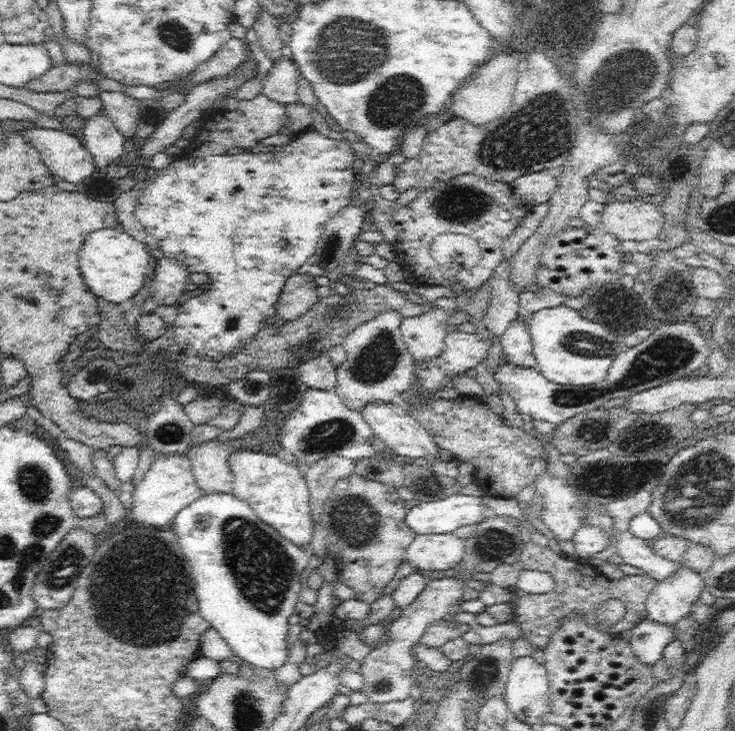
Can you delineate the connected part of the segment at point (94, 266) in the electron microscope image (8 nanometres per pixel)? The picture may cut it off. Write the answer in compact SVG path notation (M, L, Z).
M118 227L88 233L80 250L80 272L91 291L104 302L122 303L140 297L145 290L146 274L152 271L152 265L153 259L148 247Z

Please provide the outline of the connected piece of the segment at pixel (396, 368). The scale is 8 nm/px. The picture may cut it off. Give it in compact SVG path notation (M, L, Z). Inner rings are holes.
M382 310L374 320L364 322L346 336L343 346L347 358L337 366L334 390L348 409L360 413L368 404L375 401L390 403L394 397L412 388L415 362L402 339L400 326L403 318L396 310Z

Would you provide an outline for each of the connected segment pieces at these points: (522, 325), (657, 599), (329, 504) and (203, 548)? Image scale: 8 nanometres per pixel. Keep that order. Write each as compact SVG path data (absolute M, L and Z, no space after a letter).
M517 318L501 335L500 343L504 349L507 361L516 367L534 369L537 367L536 358L532 353L532 342L528 333L529 324L524 319Z
M677 564L675 571L659 580L645 600L646 619L673 626L691 614L692 604L699 598L703 588L705 588L703 574Z
M352 474L346 479L340 479L334 487L334 492L322 506L320 514L321 525L327 532L327 550L336 559L338 579L350 586L355 598L372 604L382 596L386 584L390 584L396 569L405 561L406 549L417 535L410 527L406 526L405 501L400 499L396 488L376 480L368 481L358 474Z
M210 492L196 498L192 504L178 512L172 526L179 538L179 546L186 555L188 564L192 566L195 593L204 620L218 630L233 654L244 662L268 670L280 668L287 660L288 618L295 614L294 609L299 601L298 592L304 585L300 574L310 562L310 550L284 538L278 530L258 518L245 500L236 498L233 493Z

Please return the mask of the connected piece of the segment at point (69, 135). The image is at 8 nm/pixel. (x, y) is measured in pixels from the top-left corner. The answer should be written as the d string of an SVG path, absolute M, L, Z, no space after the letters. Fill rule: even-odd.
M35 126L18 132L40 151L42 162L60 180L79 183L97 169L94 157L79 135L68 128L54 130Z

